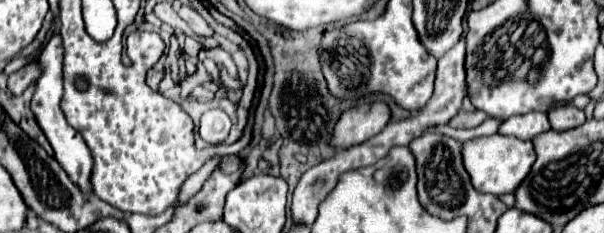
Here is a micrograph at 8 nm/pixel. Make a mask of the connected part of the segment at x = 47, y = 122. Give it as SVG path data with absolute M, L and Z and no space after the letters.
M54 34L48 44L44 46L44 52L40 56L40 64L42 64L42 78L36 82L36 92L32 98L32 112L40 124L40 128L44 130L46 138L50 140L52 148L54 148L54 156L60 162L60 166L66 170L66 174L70 176L72 182L76 182L78 188L82 188L82 192L86 196L92 196L92 184L90 184L90 176L92 176L92 154L84 142L84 138L66 124L66 118L60 110L60 98L62 98L62 56L64 56L64 48L62 48L62 38L58 34Z

